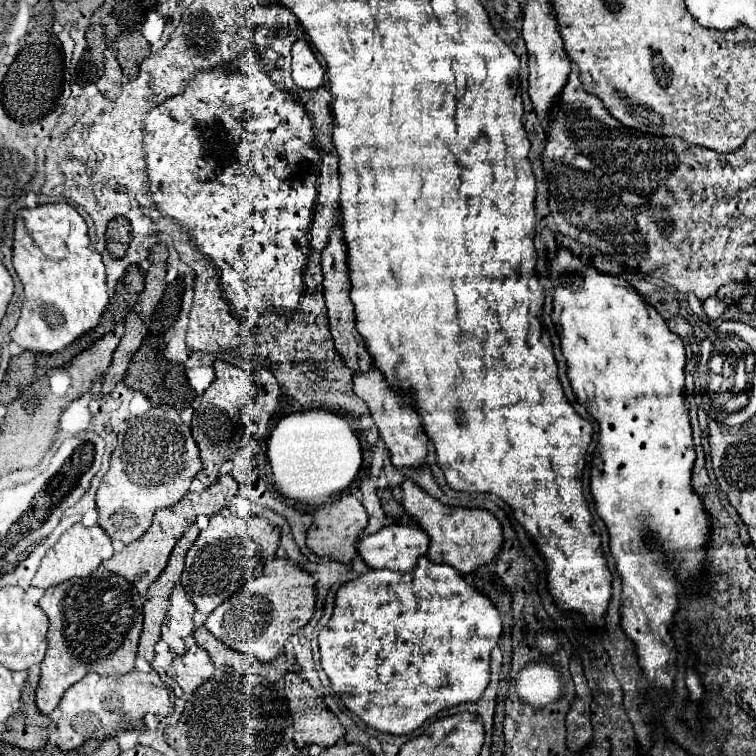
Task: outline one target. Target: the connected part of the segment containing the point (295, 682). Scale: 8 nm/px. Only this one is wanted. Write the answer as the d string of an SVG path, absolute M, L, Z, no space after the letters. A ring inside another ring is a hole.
M287 673L285 677L285 695L287 695L287 707L289 707L289 713L293 715L293 727L295 727L295 743L297 747L305 747L305 745L319 745L319 747L329 747L329 745L335 745L343 735L345 735L345 729L341 727L339 719L329 711L329 707L323 703L323 699L319 695L315 695L313 687L297 677L295 673Z

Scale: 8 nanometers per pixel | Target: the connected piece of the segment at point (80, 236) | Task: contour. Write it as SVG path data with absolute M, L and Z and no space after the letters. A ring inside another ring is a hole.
M69 203L19 209L13 229L13 265L25 287L25 299L11 339L29 351L55 353L93 329L109 303L101 255L89 249L87 223Z

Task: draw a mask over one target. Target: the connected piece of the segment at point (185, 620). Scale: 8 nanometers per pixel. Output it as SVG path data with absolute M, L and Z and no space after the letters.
M175 585L173 593L171 593L171 603L167 609L167 617L161 629L163 641L169 643L171 651L183 655L185 649L185 639L189 635L193 635L193 613L195 613L195 605L191 603L191 599L187 597L185 589L181 585Z

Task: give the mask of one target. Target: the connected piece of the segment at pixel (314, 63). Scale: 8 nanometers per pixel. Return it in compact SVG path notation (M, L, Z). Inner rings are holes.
M295 41L293 45L293 81L301 89L317 89L323 85L325 71L313 55L307 41Z

